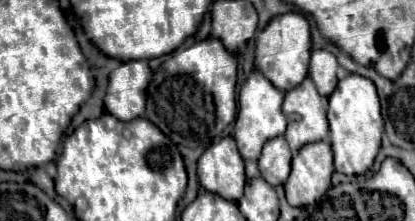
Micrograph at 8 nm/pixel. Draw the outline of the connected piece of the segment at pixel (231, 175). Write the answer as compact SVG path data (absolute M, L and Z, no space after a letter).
M231 136L211 144L197 162L199 184L207 192L217 192L225 200L237 202L245 186L243 158Z

